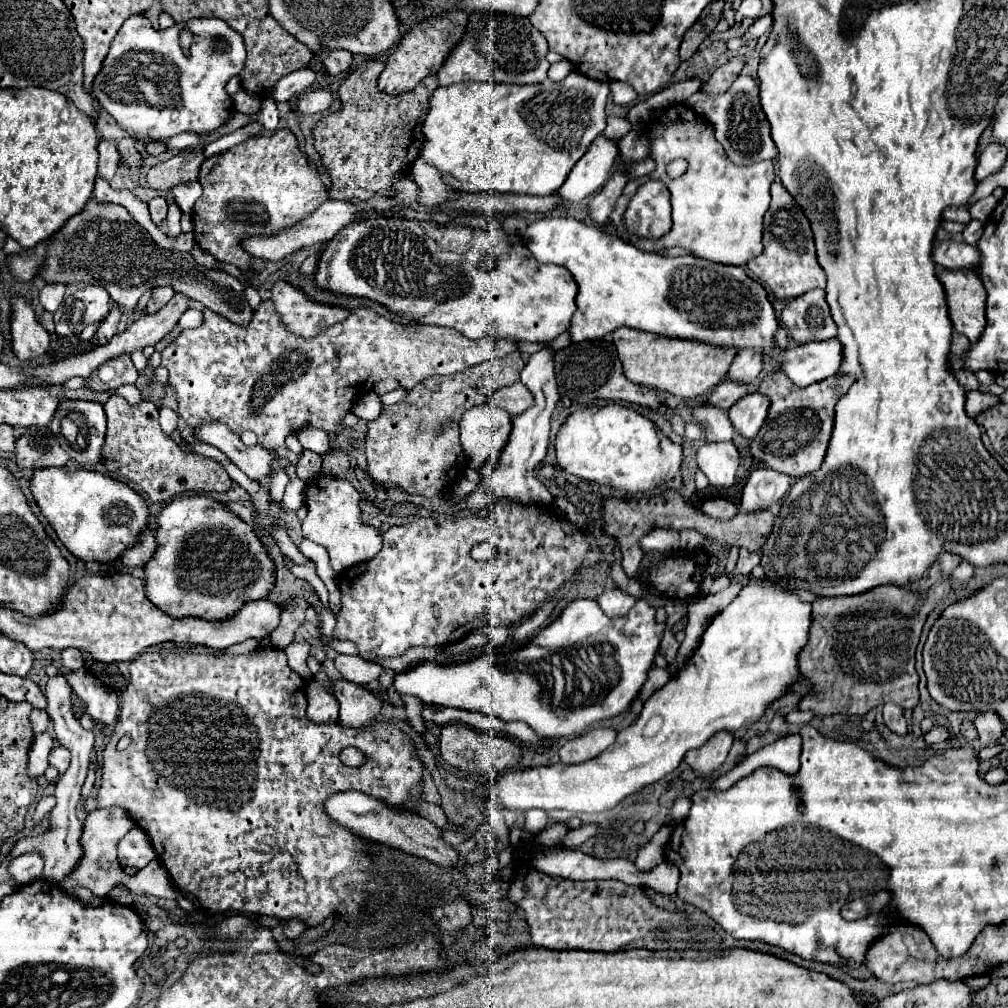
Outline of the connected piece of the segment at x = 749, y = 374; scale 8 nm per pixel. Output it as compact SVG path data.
M744 348L736 354L736 358L728 370L728 378L734 382L752 384L758 378L762 366L764 366L764 354L754 348Z

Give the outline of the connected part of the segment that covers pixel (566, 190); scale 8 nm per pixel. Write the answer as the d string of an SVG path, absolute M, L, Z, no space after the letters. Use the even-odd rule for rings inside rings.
M598 136L592 142L592 148L588 148L588 152L576 162L576 168L572 168L568 180L564 180L564 184L558 188L558 194L566 202L580 202L592 196L610 178L616 156L618 144Z

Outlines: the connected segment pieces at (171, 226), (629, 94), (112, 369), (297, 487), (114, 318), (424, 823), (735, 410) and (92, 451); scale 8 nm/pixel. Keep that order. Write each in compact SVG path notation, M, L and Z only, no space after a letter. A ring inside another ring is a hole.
M170 192L166 195L166 200L168 201L168 213L166 218L166 226L168 226L168 236L178 236L182 230L180 230L180 208L176 206L174 202L173 194Z
M612 82L610 92L612 92L612 100L616 104L628 104L636 98L636 92L632 92L632 88L628 88L628 84L620 84L620 82Z
M128 354L116 356L96 368L82 388L118 388L122 384L134 384L138 380L138 370L134 368Z
M296 476L288 482L286 486L286 492L284 492L284 500L282 500L282 506L286 510L294 510L294 508L302 508L304 506L304 482Z
M112 304L110 314L100 322L98 332L96 332L96 340L98 344L108 344L108 340L118 332L118 322L120 322L120 308L116 308L116 304Z
M362 792L336 794L336 796L328 798L326 812L334 820L338 820L342 826L346 826L346 828L370 838L370 840L384 842L386 846L400 848L400 850L410 852L418 858L426 858L428 862L432 862L436 866L454 868L456 862L458 862L458 852L450 844L444 842L442 830L438 830L430 820L426 820L426 818L414 814L414 812L388 808L388 806L384 806L384 802L378 802L368 794L362 794Z
M754 392L754 394L740 398L730 408L730 420L736 428L736 432L740 436L752 440L756 436L756 432L762 428L768 408L770 408L770 400L760 392Z
M64 400L50 422L50 430L60 440L62 448L70 454L72 460L76 460L80 464L100 462L100 448L102 448L104 432L106 432L106 416L104 416L100 402Z

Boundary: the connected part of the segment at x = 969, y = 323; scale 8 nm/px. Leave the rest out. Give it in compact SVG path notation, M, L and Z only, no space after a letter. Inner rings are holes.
M944 270L938 280L946 294L952 328L976 342L986 324L986 290L978 274L974 270Z

